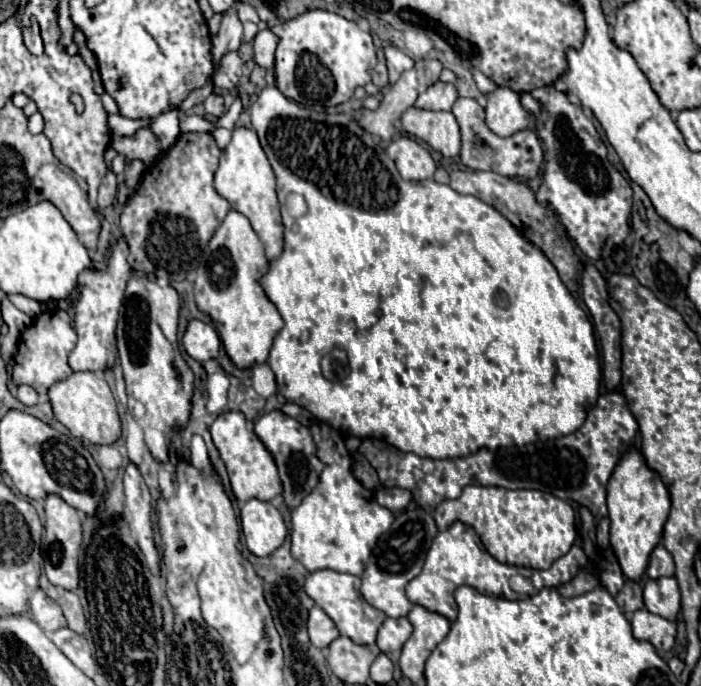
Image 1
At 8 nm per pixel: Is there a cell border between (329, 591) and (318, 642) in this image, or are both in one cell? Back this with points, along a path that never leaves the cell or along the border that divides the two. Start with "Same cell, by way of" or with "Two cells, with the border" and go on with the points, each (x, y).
Two cells, with the border (314, 605), (320, 606), (327, 613), (327, 616), (329, 616), (329, 618), (333, 620), (335, 626), (337, 626), (337, 628), (339, 629), (340, 636)

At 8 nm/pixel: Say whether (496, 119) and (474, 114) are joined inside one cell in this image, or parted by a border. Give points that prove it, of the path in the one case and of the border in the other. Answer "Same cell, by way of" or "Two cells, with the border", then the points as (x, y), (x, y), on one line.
Two cells, with the border (483, 104), (487, 126), (489, 126), (490, 131), (495, 132), (499, 136), (512, 136), (521, 130), (532, 127)

